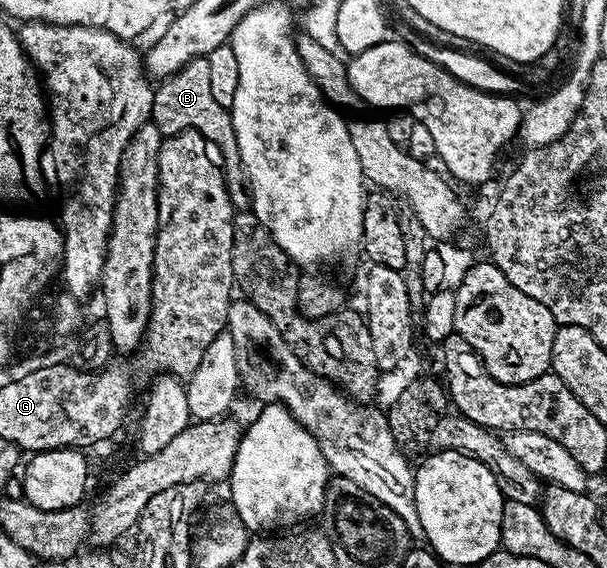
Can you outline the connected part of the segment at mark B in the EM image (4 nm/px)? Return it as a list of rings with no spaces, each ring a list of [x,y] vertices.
[[[197,56],[183,68],[176,70],[176,74],[165,77],[159,84],[162,85],[154,88],[150,120],[159,128],[163,137],[175,136],[189,128],[204,134],[204,138],[210,141],[220,153],[220,163],[222,171],[226,173],[226,189],[230,195],[230,201],[235,209],[249,209],[252,204],[250,189],[246,182],[246,172],[242,168],[242,159],[238,153],[230,110],[220,106],[220,102],[216,102],[216,97],[212,94],[206,58]]]

